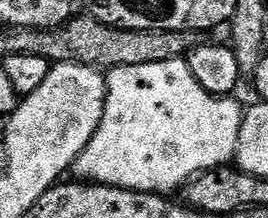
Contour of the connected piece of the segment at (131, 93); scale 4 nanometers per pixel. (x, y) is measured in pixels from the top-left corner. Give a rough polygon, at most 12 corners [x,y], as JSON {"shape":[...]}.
{"shape":[[187,60],[107,70],[77,178],[172,195],[235,158],[245,110]]}

